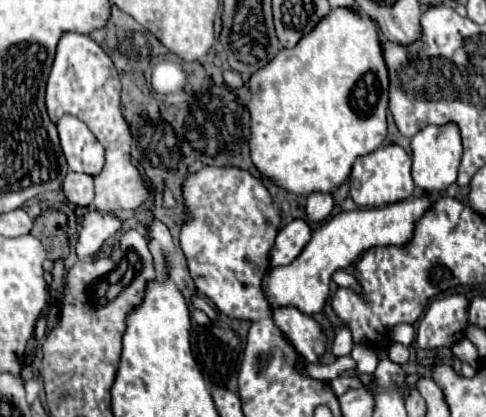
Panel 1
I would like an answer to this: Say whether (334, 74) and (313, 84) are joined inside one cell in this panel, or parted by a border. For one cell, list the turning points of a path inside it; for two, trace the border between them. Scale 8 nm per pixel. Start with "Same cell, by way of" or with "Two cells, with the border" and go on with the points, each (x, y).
Same cell, by way of (327, 94)

